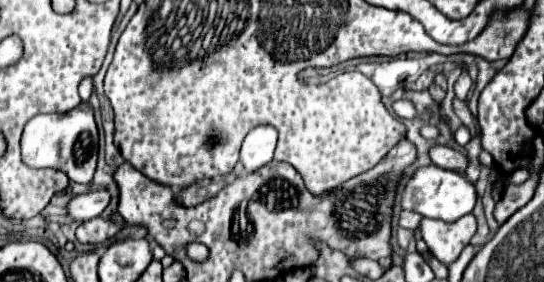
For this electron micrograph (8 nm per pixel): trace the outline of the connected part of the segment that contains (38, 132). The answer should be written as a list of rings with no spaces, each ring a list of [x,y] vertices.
[[[80,103],[70,113],[46,113],[32,117],[22,133],[22,161],[28,167],[52,167],[68,175],[70,181],[76,183],[90,183],[98,159],[98,129],[94,121],[94,113],[90,103]]]

